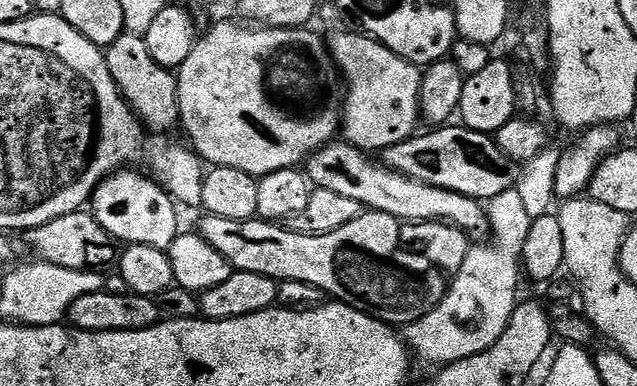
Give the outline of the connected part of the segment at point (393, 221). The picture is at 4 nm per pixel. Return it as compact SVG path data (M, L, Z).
M372 211L360 213L357 219L345 223L345 227L337 227L337 231L329 231L325 235L294 233L289 227L262 219L234 221L203 215L197 225L197 231L202 237L213 243L213 247L217 247L217 251L221 251L225 259L229 259L232 270L265 275L277 282L299 280L319 288L328 298L342 301L343 304L384 321L389 326L406 327L429 315L429 311L433 311L433 307L441 303L441 299L447 294L449 281L442 269L438 269L418 253L395 253L400 228L401 221L393 215Z

